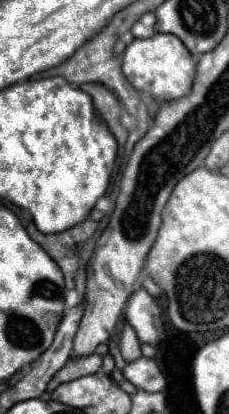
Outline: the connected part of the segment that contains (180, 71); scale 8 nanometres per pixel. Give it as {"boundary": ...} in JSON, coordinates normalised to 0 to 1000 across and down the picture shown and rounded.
{"boundary":[[[672,82],[664,92],[611,97],[594,92],[541,121],[533,174],[550,193],[611,222],[646,227],[664,242],[734,246],[786,242],[786,232],[821,232],[838,222],[838,184],[856,184],[856,140],[769,97],[751,82]]]}

